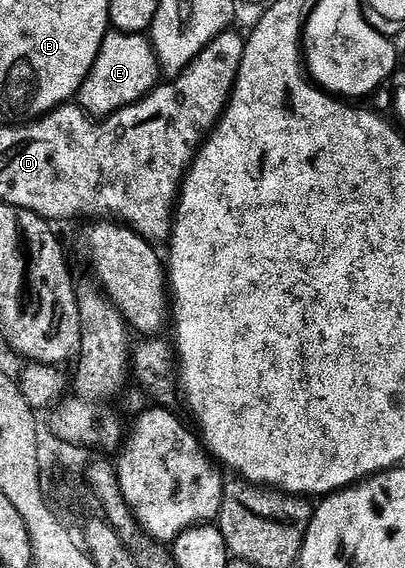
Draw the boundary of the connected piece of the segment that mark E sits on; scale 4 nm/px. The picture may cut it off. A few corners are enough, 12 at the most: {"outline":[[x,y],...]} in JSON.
{"outline":[[107,33],[80,90],[95,119],[113,117],[159,84],[145,36]]}

